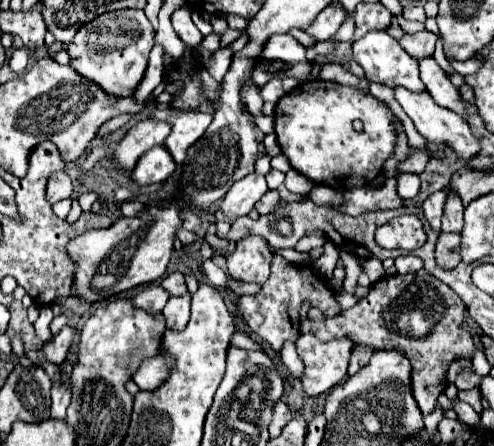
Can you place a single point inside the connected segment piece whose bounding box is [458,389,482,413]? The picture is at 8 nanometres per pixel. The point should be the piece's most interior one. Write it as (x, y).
(473, 397)

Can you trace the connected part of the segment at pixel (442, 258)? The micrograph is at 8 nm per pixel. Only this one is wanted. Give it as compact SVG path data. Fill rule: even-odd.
M442 233L436 245L436 263L442 269L454 269L460 263L460 235Z

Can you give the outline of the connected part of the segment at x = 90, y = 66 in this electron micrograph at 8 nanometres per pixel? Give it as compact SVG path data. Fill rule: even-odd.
M122 9L122 11L100 15L98 19L92 19L90 23L82 25L74 35L74 39L64 49L70 55L70 67L74 67L78 75L90 79L98 87L104 87L108 95L132 97L134 87L138 87L138 81L142 81L142 75L146 71L148 53L152 51L152 45L154 45L154 35L156 31L142 9ZM114 15L122 15L118 23L124 23L124 25L114 25ZM106 19L110 23L106 23ZM108 29L118 33L110 33Z

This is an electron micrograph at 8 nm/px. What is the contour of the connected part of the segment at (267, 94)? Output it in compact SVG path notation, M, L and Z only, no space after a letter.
M272 79L268 85L262 87L262 99L264 101L276 103L282 95L284 95L284 89L282 89L282 81L278 81L278 79Z

